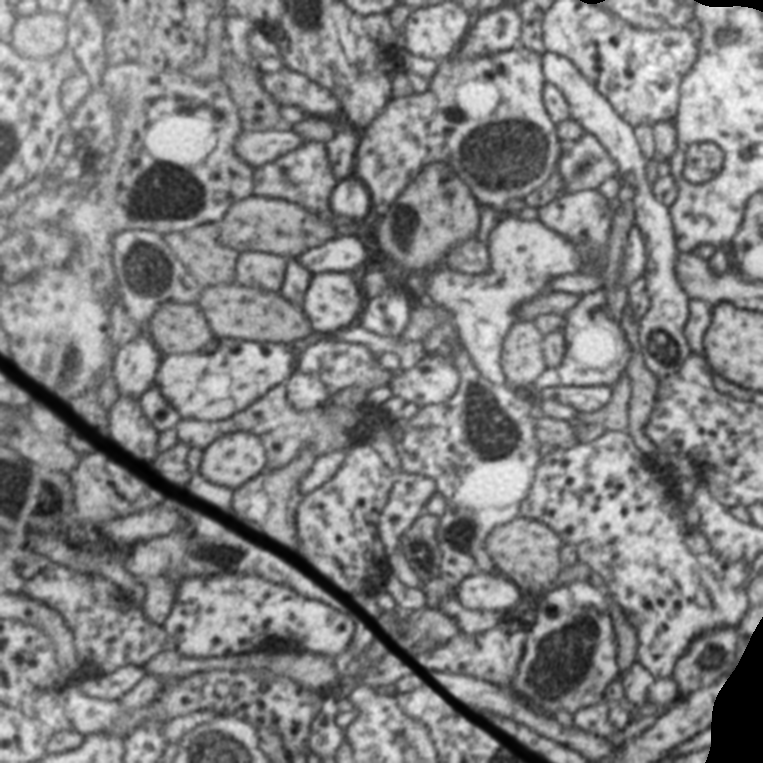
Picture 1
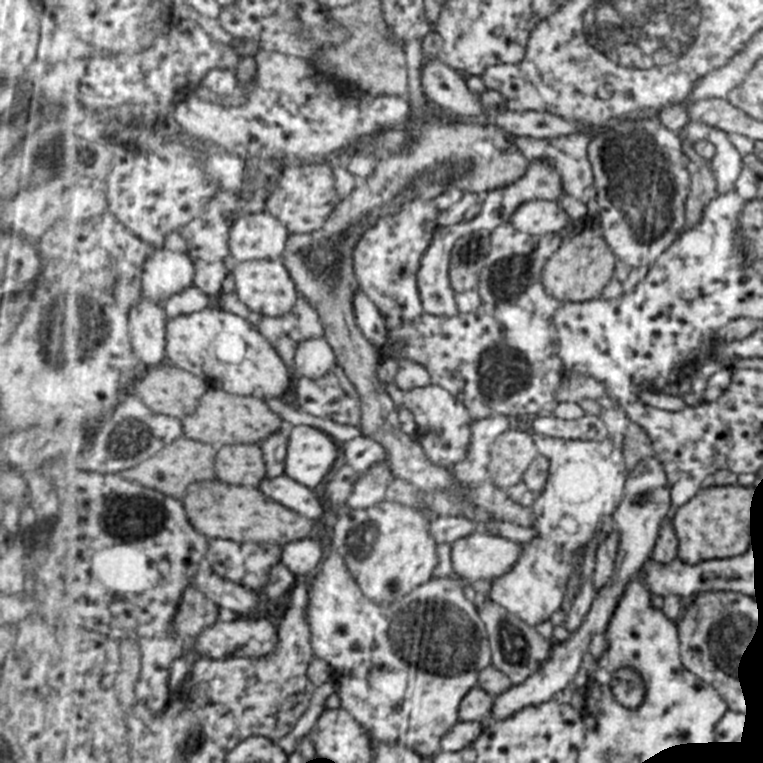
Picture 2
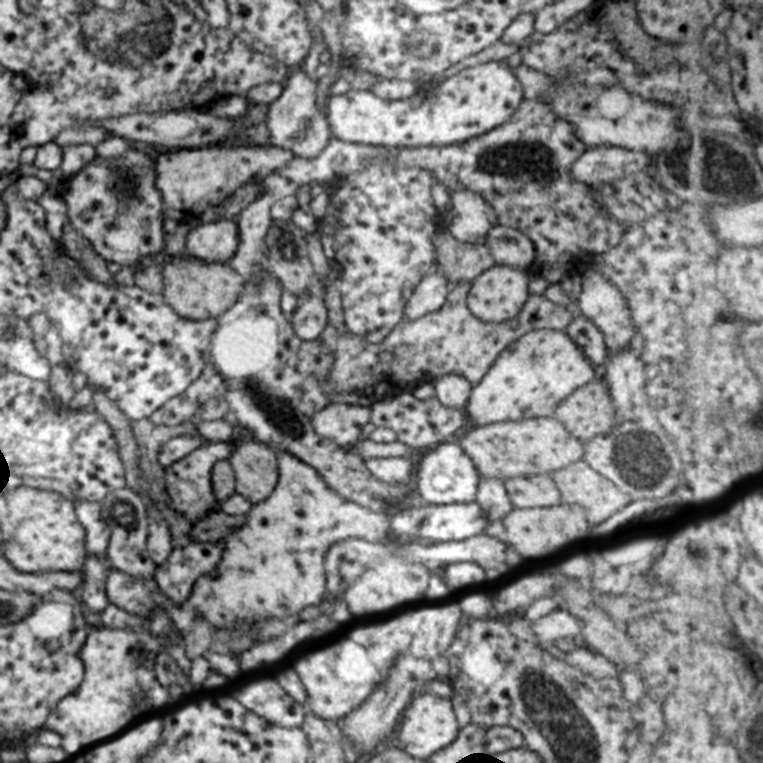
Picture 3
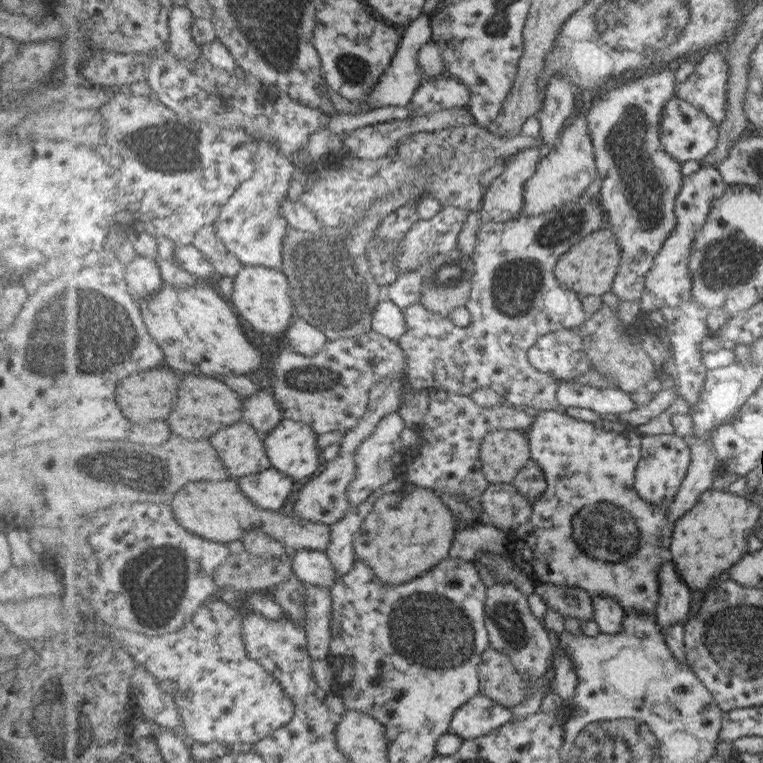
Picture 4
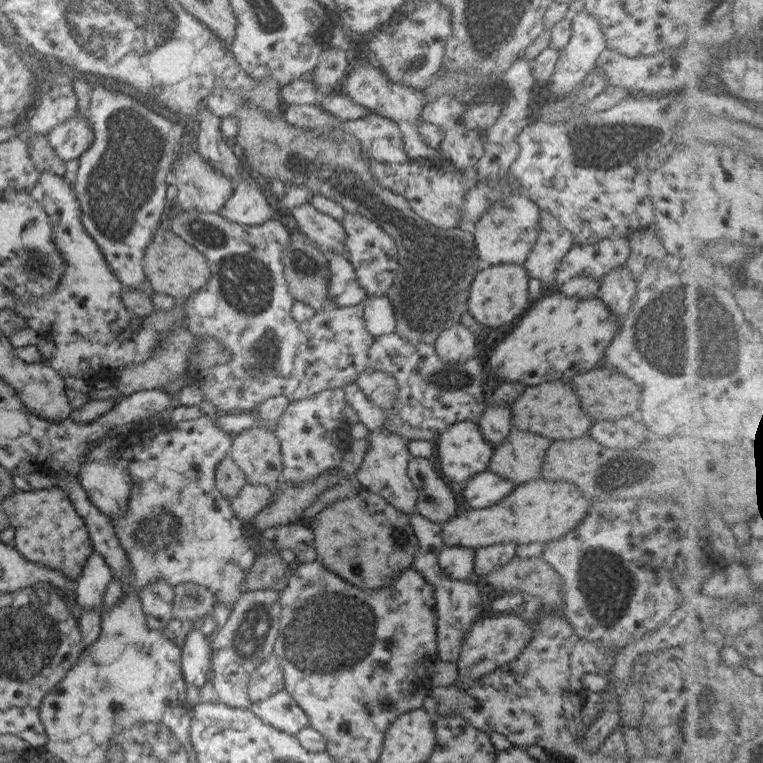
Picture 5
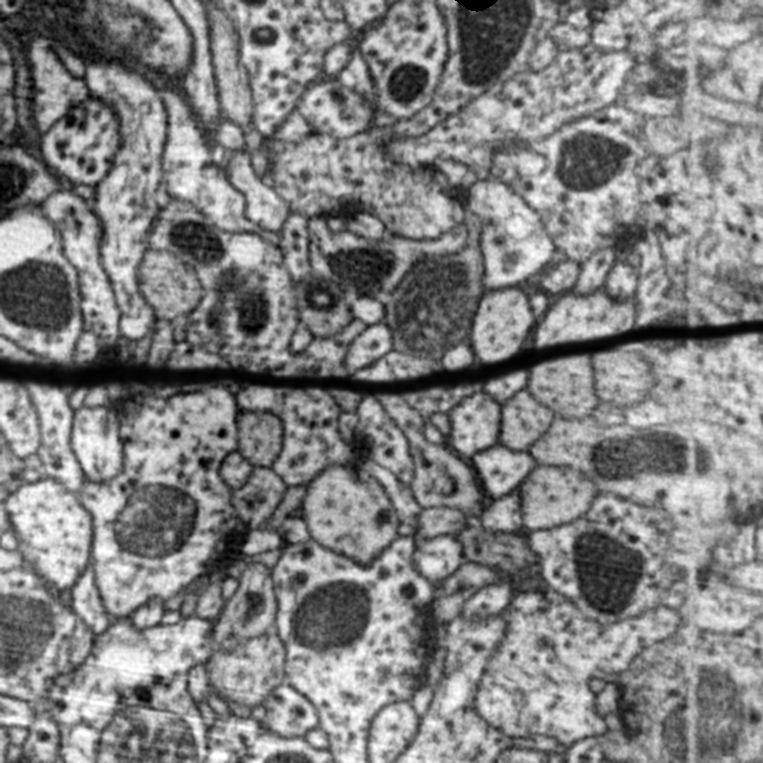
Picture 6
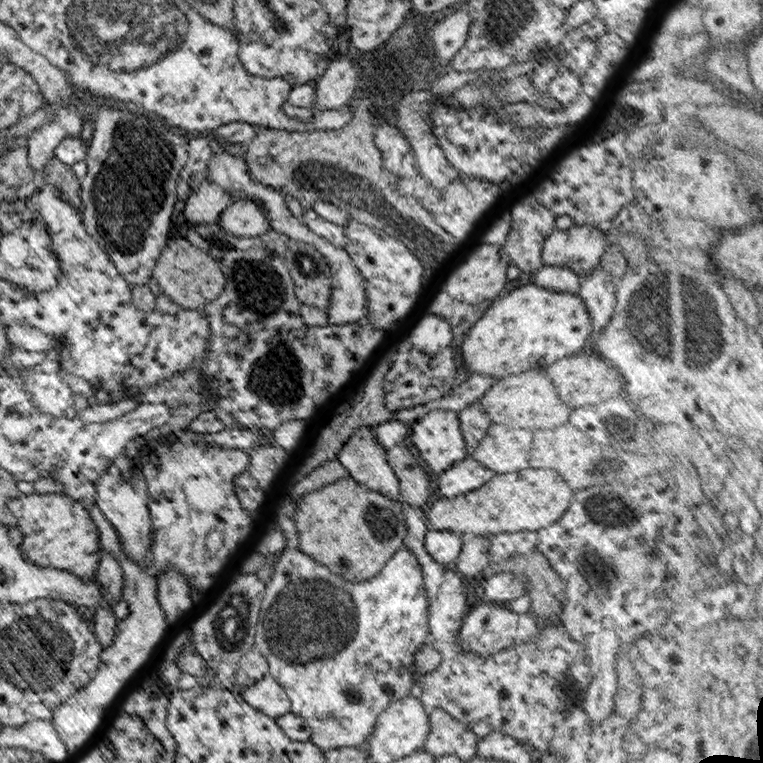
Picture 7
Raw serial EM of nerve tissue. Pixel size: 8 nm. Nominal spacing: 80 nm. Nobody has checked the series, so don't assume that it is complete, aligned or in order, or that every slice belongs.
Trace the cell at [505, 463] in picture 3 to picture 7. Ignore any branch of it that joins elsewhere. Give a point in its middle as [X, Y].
[529, 401]

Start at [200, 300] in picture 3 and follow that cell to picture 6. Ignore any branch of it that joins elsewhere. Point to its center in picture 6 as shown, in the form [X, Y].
[171, 290]

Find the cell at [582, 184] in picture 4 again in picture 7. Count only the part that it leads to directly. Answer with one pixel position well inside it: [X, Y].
[205, 204]

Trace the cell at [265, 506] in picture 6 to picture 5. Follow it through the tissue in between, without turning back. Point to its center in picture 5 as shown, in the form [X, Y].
[252, 499]

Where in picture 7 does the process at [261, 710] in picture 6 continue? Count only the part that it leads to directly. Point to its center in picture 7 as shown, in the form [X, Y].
[267, 696]

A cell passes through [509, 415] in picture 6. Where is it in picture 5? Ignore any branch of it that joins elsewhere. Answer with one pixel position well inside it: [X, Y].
[518, 458]

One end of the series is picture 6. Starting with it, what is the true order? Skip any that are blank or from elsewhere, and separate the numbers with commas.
6, 4, 5, 7, 2, 1, 3

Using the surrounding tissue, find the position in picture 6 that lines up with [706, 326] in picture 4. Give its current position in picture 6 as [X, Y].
[58, 359]

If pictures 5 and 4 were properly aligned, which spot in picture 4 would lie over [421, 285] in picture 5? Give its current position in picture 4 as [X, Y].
[341, 285]

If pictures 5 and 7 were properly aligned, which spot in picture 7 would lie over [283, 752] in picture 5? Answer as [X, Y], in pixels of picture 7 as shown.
[270, 741]

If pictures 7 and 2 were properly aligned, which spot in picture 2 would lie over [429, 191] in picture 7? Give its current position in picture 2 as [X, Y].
[349, 178]

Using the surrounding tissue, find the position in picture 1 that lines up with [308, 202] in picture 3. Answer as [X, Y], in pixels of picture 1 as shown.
[392, 599]

